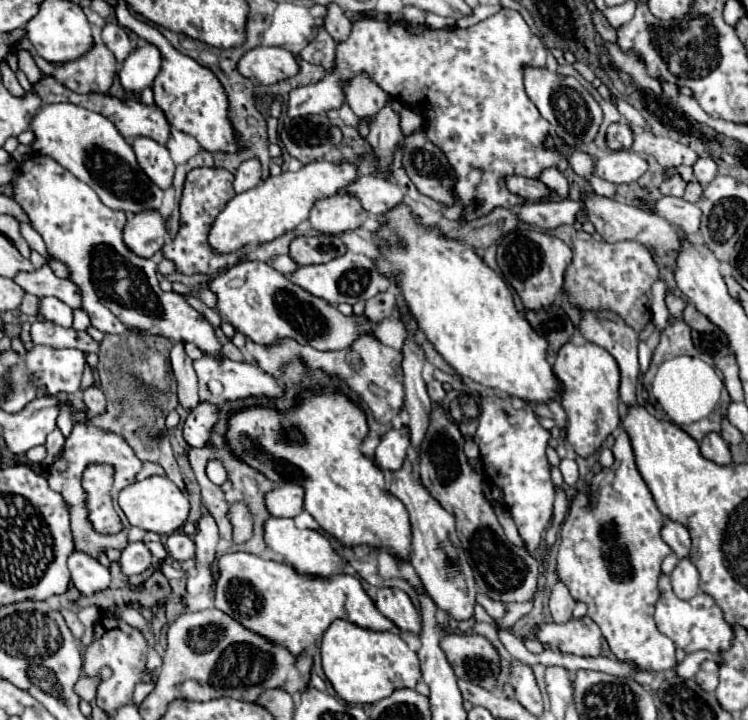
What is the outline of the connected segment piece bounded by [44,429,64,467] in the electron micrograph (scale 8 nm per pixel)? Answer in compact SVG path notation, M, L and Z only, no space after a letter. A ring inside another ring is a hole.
M54 429L48 439L46 439L46 447L48 447L48 457L44 459L44 467L50 465L50 461L54 461L54 457L58 457L58 453L62 451L64 445L64 435L60 429Z

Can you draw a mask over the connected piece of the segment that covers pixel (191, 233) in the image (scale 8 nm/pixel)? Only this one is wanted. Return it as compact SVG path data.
M192 169L186 177L184 183L184 193L182 193L182 201L180 201L180 229L176 239L170 245L164 245L162 255L170 261L176 263L176 269L184 275L194 275L194 273L202 273L202 275L216 275L220 273L224 267L236 265L240 259L246 257L248 247L242 247L234 253L216 253L210 243L208 243L208 233L210 227L214 223L214 219L218 217L218 213L226 207L226 203L236 195L232 189L232 181L234 175L226 169Z

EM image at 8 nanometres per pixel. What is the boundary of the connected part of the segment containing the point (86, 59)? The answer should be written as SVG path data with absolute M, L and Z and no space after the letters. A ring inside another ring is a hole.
M24 39L18 49L26 49L34 55L36 65L42 69L44 75L54 77L58 83L68 87L74 93L108 93L116 75L116 59L106 49L106 45L96 43L84 57L64 63L60 67L50 65L48 61L42 61L34 53L34 47L28 39Z

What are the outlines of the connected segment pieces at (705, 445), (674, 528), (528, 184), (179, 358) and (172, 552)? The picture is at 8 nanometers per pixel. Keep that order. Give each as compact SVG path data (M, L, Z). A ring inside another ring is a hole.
M718 433L704 435L698 445L700 445L702 457L706 457L706 459L718 463L718 465L730 465L732 463L732 455L730 455L728 443Z
M666 519L662 529L660 529L660 535L664 539L664 543L670 545L670 549L682 559L682 557L688 557L690 553L690 535L688 535L688 529L672 519Z
M506 177L506 185L512 193L524 197L526 201L530 203L538 203L546 197L552 195L552 191L542 183L542 181L536 181L536 179L528 179L528 177Z
M176 343L170 353L170 363L174 369L174 377L178 381L178 401L186 411L192 411L200 399L198 399L198 383L196 373L192 367L192 359L186 357L182 343Z
M172 533L166 541L166 551L174 561L188 561L194 557L194 541L184 533Z

